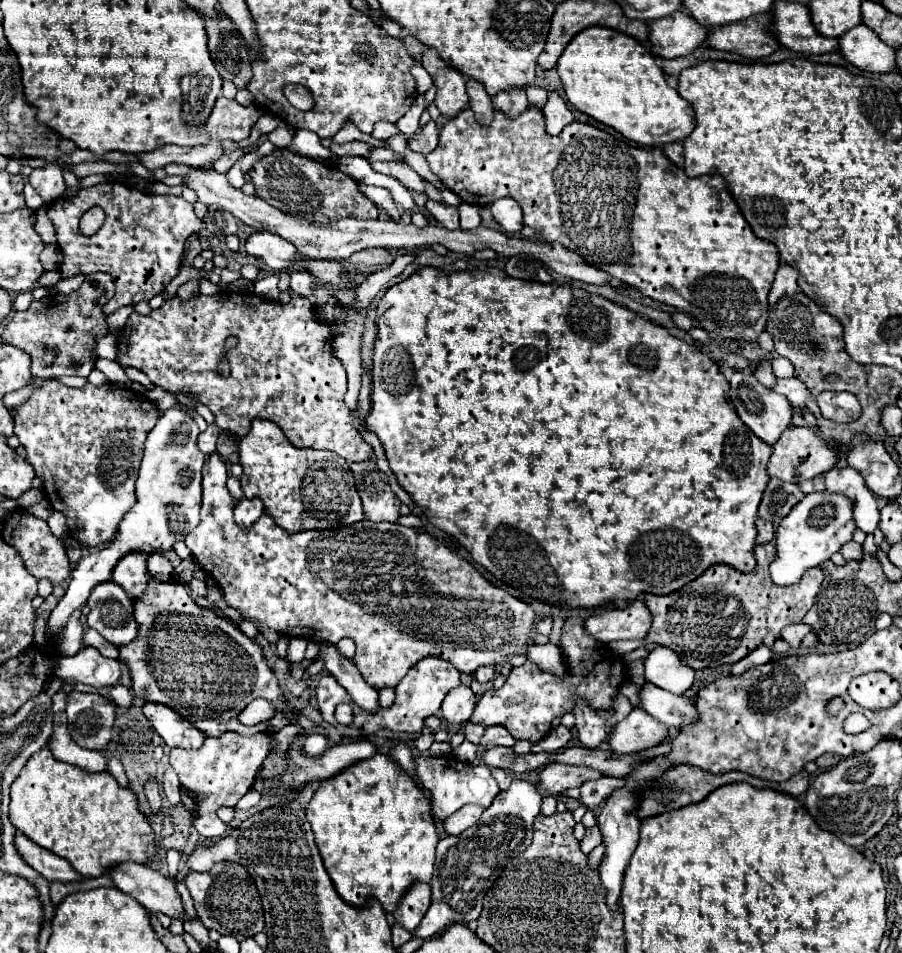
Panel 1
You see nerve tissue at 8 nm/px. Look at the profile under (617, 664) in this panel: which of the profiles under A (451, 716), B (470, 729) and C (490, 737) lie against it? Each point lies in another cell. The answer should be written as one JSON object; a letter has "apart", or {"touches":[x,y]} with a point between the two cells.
{"A":{"touches":[473,710]},"B":{"touches":[477,723]},"C":{"touches":[504,728]}}

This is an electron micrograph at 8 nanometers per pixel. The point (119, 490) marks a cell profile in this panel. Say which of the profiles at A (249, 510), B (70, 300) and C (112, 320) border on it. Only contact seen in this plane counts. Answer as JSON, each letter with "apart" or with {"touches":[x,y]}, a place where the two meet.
{"A":"apart","B":{"touches":[50,377]},"C":"apart"}

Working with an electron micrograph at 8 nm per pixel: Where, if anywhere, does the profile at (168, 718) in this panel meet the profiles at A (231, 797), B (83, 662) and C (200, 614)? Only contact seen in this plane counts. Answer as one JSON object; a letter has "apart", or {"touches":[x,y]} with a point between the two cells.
{"A":{"touches":[190,748]},"B":"apart","C":{"touches":[179,715]}}

